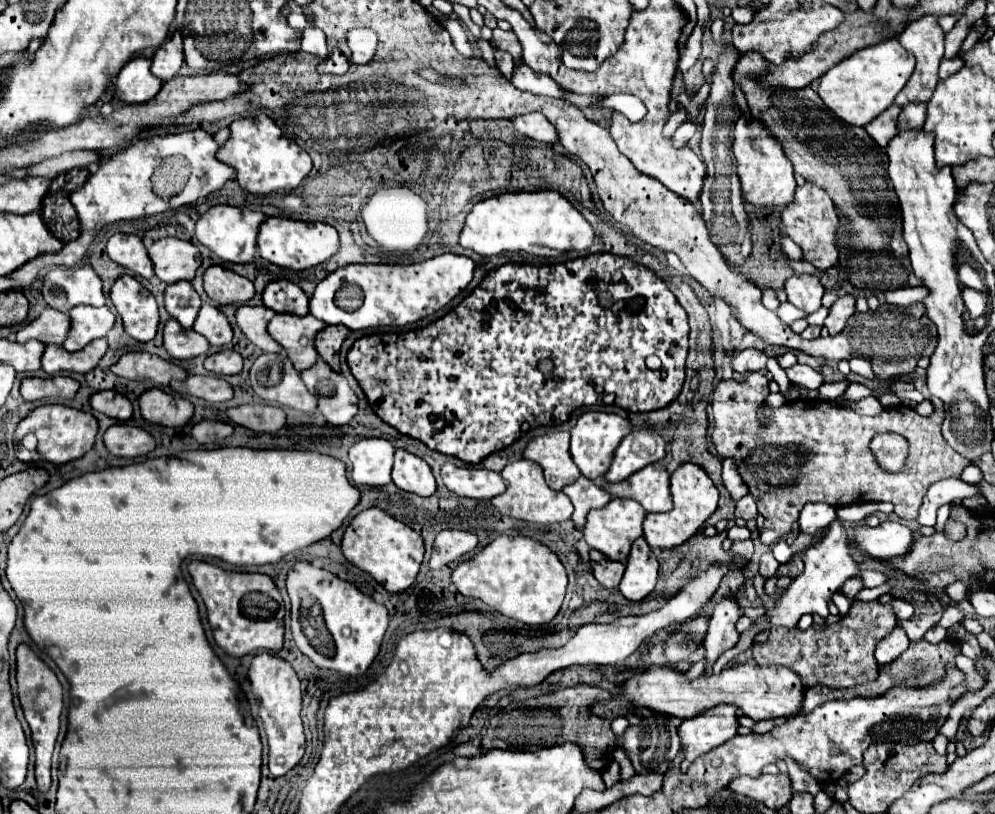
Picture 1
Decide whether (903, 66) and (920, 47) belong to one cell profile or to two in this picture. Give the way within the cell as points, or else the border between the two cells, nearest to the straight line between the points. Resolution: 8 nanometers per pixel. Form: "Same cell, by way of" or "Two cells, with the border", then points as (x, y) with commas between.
Two cells, with the border (894, 104), (896, 96), (905, 87), (916, 67), (915, 56), (901, 45), (898, 37)

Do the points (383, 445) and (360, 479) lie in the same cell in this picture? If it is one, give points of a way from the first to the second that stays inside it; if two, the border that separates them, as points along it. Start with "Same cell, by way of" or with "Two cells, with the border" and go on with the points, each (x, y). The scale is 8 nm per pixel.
Same cell, by way of (361, 476)

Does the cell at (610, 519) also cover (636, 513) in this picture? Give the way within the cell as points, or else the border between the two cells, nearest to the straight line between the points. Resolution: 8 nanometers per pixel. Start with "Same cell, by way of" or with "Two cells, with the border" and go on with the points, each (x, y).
Same cell, by way of (622, 516)

